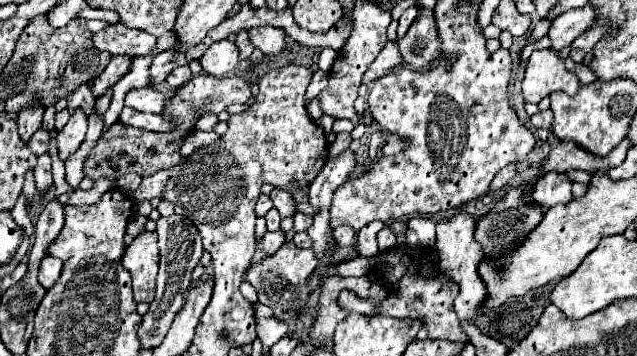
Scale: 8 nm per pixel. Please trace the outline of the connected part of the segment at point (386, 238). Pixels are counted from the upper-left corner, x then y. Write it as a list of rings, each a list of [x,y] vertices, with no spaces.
[[[384,226],[384,230],[378,234],[378,246],[380,246],[380,252],[396,246],[396,234],[392,232],[390,226]]]

